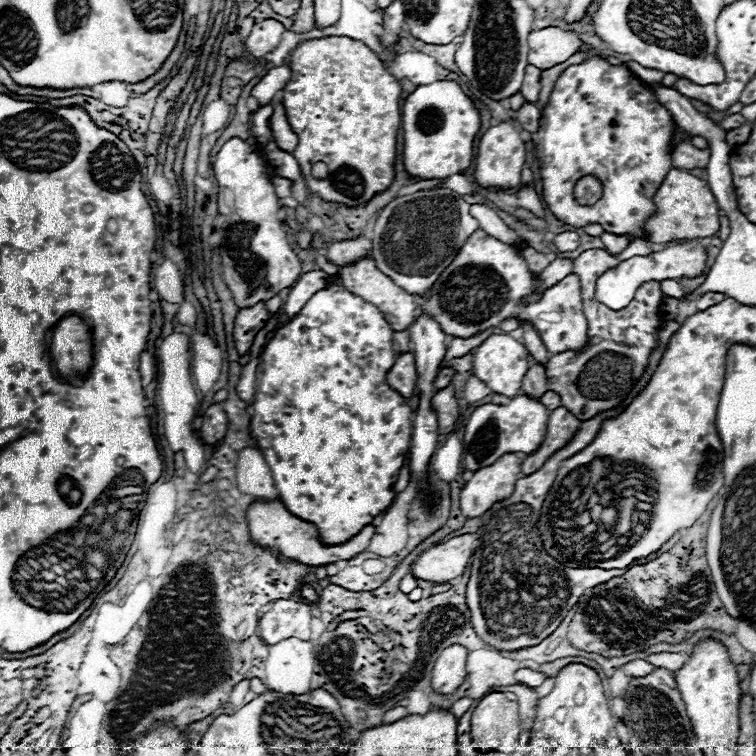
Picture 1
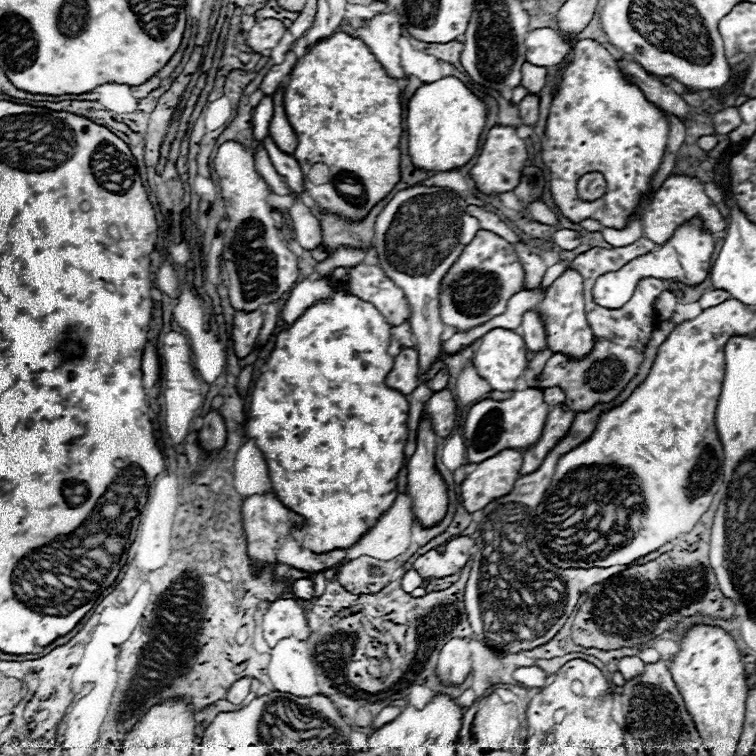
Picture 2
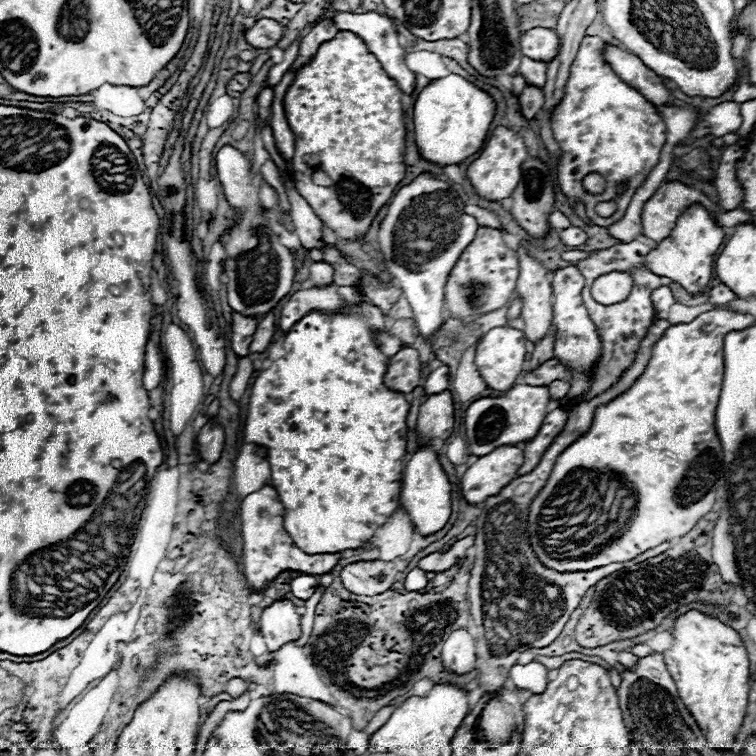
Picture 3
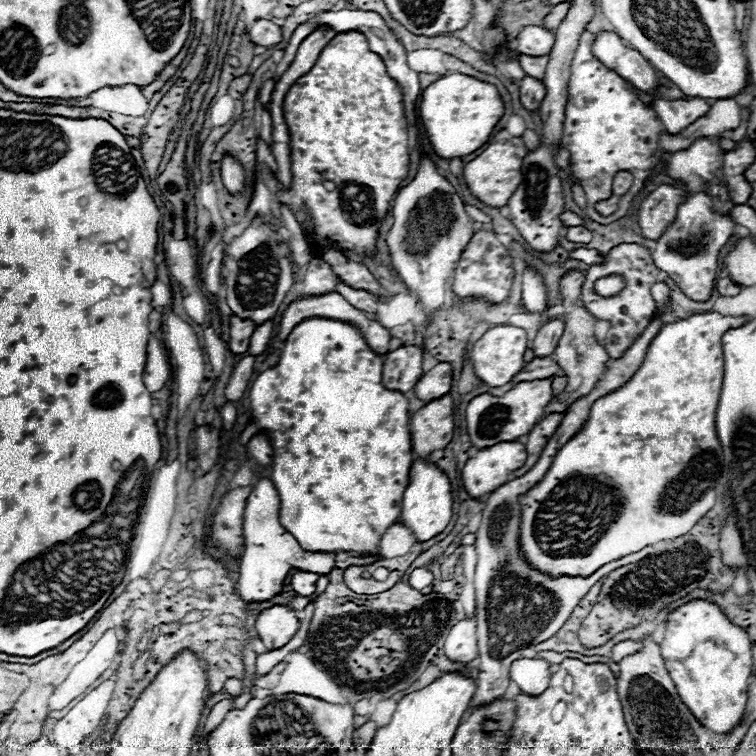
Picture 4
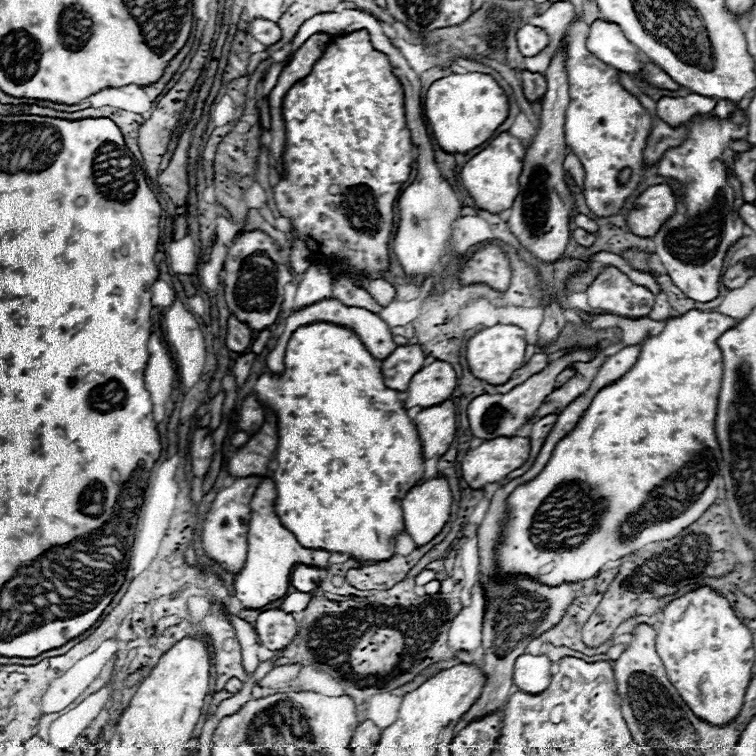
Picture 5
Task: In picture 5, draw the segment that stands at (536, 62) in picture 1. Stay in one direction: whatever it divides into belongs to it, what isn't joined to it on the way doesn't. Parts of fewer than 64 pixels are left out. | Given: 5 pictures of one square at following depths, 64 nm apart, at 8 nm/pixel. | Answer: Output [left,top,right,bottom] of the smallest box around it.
[516,24,550,56]

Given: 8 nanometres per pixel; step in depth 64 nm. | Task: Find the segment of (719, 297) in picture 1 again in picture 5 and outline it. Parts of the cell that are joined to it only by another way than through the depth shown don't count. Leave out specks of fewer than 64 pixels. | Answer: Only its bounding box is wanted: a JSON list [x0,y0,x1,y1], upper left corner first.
[720,262,750,290]

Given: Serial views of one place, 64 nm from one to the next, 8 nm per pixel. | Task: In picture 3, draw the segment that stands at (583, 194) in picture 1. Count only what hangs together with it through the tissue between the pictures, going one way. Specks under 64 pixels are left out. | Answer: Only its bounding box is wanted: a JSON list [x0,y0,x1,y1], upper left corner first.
[584,174,604,194]

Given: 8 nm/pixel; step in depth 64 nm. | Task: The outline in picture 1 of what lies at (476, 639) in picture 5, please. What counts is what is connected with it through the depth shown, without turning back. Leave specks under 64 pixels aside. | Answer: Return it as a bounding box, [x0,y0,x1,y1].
[432,644,466,694]

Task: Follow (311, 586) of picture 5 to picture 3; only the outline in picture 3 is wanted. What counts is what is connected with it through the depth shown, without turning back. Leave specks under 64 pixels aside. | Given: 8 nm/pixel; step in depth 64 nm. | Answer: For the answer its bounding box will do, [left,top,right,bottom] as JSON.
[290,574,318,600]

